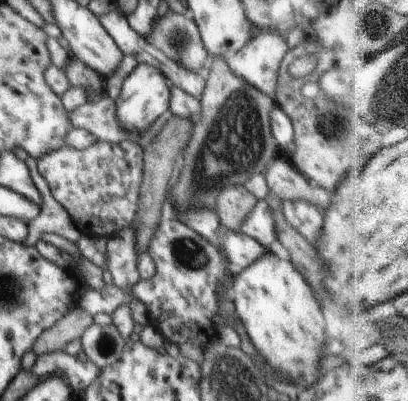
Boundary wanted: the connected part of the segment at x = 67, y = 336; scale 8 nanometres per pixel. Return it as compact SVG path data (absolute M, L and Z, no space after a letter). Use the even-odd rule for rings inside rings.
M76 306L46 329L33 344L38 356L55 350L64 351L66 345L75 338L81 338L84 331L94 324L92 316L84 309Z

